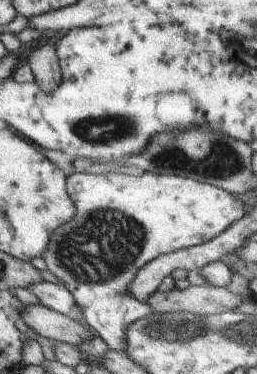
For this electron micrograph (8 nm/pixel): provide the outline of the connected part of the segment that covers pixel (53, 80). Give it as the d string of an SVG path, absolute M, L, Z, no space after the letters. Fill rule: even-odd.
M47 43L39 46L27 56L27 64L31 69L37 88L45 94L53 92L61 80L60 54Z

